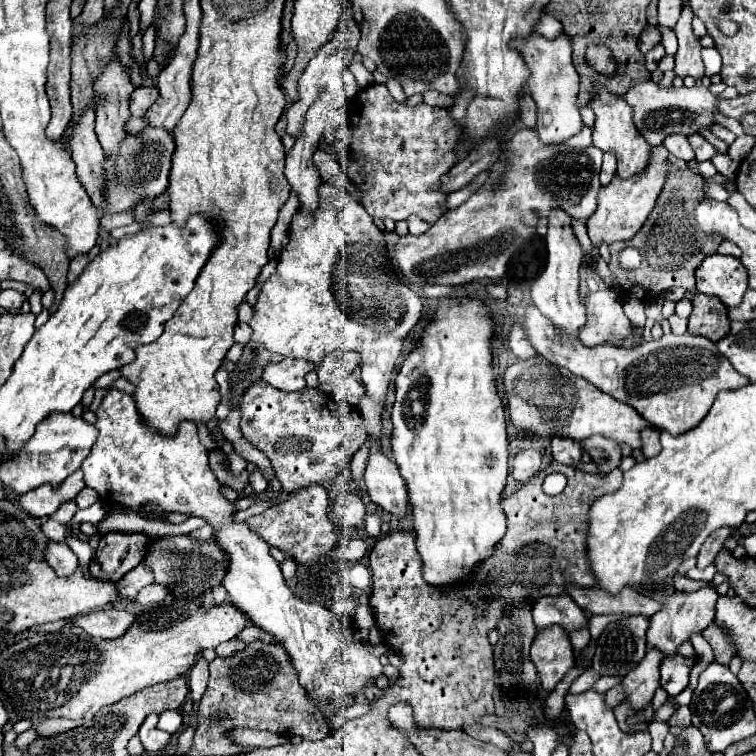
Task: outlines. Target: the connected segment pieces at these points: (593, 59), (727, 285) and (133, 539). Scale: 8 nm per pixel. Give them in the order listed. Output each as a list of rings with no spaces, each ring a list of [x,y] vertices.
[[[588,47],[588,61],[596,71],[604,75],[612,75],[616,69],[612,53],[606,47]]]
[[[708,255],[696,269],[696,289],[720,297],[726,307],[734,307],[748,289],[748,271],[732,255]]]
[[[106,533],[90,561],[90,573],[98,581],[120,581],[144,555],[148,537],[138,533]]]

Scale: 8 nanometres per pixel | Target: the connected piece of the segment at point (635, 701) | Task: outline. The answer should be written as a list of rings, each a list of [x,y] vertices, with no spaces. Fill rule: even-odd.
[[[648,649],[642,663],[622,679],[620,683],[624,689],[622,701],[628,703],[632,709],[644,711],[644,707],[652,701],[654,691],[658,689],[658,663],[662,657],[664,657],[662,653]]]

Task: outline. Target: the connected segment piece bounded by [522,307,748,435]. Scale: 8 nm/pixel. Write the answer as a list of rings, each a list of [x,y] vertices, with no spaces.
[[[528,307],[522,321],[526,325],[526,337],[544,359],[566,367],[574,375],[596,385],[600,391],[622,403],[628,403],[652,427],[670,431],[672,435],[682,435],[694,429],[708,415],[720,391],[748,385],[748,379],[738,375],[730,361],[718,353],[716,345],[706,337],[690,333],[678,337],[668,333],[632,349],[614,345],[586,347],[578,339],[566,339],[566,335],[558,335],[558,331],[550,327],[550,321],[544,319],[536,307]]]

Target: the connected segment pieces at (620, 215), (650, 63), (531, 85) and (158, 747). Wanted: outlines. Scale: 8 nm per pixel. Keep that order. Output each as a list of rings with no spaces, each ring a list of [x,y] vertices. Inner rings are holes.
[[[656,145],[652,147],[650,159],[648,159],[648,169],[644,169],[638,175],[632,175],[628,179],[620,179],[618,175],[610,181],[610,185],[602,187],[598,193],[598,207],[594,211],[594,215],[586,221],[588,227],[588,235],[592,239],[592,243],[596,245],[596,251],[590,251],[590,261],[596,263],[596,253],[598,253],[598,245],[602,241],[606,243],[614,243],[614,241],[626,241],[630,237],[634,237],[640,227],[644,225],[644,221],[648,219],[650,211],[656,205],[656,199],[662,191],[662,185],[666,181],[670,169],[670,161],[668,161],[668,151],[664,145]]]
[[[656,43],[648,53],[646,53],[646,69],[648,71],[656,71],[658,69],[658,61],[664,57],[664,45]]]
[[[562,33],[554,41],[544,39],[542,35],[534,35],[530,41],[514,43],[514,47],[522,53],[526,65],[532,75],[528,79],[528,89],[532,99],[538,105],[538,125],[536,131],[544,143],[562,143],[580,133],[582,117],[578,109],[578,87],[580,77],[572,65],[572,45],[568,37]]]
[[[148,715],[146,721],[142,723],[140,731],[138,731],[138,737],[140,737],[144,749],[148,749],[148,751],[152,751],[152,753],[162,751],[162,749],[166,747],[168,739],[170,739],[170,733],[158,729],[156,723],[158,723],[158,715]]]

